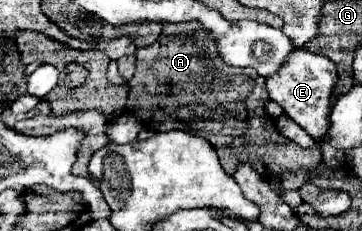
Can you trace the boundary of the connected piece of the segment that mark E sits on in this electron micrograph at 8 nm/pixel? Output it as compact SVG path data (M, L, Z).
M294 50L286 56L282 66L266 76L266 88L270 94L270 100L280 104L296 124L300 124L314 140L322 140L330 128L330 92L334 88L334 82L338 72L326 56L312 54L306 50Z

